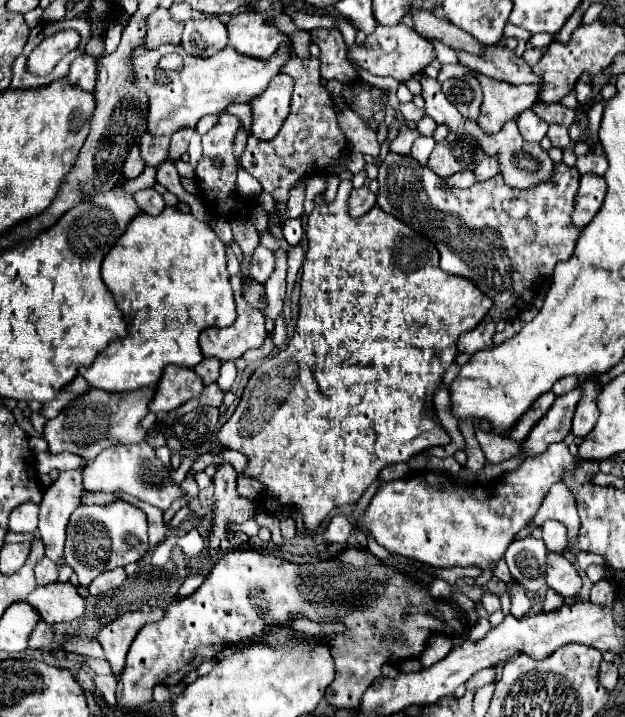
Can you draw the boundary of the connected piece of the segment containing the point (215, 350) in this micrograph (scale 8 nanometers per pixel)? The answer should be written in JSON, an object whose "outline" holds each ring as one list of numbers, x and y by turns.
{"outline":[[231,276,231,284,237,300,237,320,227,328,209,328,199,336,203,356,217,356,219,360,237,360,247,350,259,348,267,338,263,312,253,310,243,298,241,276]]}

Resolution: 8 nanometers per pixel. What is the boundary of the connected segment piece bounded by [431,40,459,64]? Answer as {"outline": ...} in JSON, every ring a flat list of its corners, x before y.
{"outline":[[431,40,431,44,433,44,435,54,437,54,437,60,439,60,441,64,457,64,457,62,459,62,457,56,455,56,455,52,453,52,451,48,447,48,445,44,439,44,437,40]]}

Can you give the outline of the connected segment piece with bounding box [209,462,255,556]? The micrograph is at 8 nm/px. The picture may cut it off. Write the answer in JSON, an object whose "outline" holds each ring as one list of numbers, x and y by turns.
{"outline":[[221,462,217,474,213,476,215,484,215,518,213,518,213,532,211,532,211,556,215,554,213,548,237,548,243,542,249,542,249,536,237,532,231,534,227,530,229,522,243,524,255,516,255,506,251,500,237,494,235,488,237,472,229,462]]}

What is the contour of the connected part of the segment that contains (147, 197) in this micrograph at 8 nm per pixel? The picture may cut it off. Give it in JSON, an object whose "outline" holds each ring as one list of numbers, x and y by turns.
{"outline":[[155,188,139,190,139,192,135,194,135,200,137,200,139,208,141,208,143,212,151,214,151,216,161,214,161,212,163,212,163,208,165,208,165,200,163,200,163,196,161,196]]}

